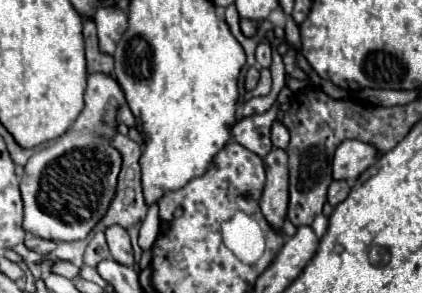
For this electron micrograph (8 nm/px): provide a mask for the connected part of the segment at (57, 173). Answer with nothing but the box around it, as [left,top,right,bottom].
[20,74,124,242]

